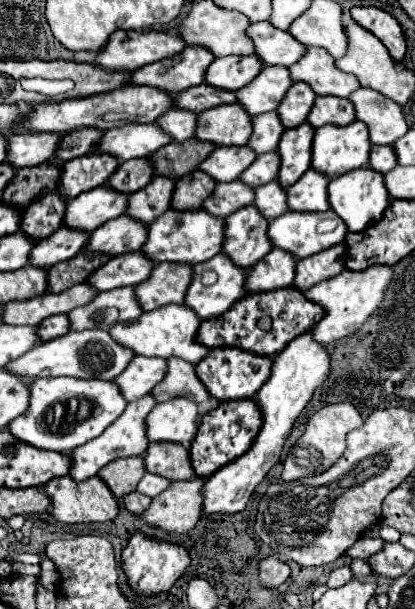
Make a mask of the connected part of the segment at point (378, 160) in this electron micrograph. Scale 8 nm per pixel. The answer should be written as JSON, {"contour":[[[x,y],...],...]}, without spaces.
{"contour":[[[373,147],[371,157],[369,157],[369,165],[379,171],[379,173],[389,173],[391,169],[397,167],[397,159],[393,153],[393,147]]]}

